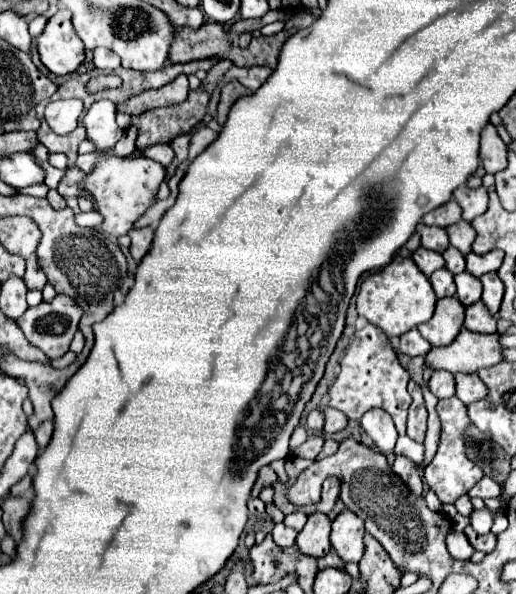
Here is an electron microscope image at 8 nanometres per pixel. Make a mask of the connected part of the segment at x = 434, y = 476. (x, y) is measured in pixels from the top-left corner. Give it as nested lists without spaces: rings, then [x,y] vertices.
[[[450,397],[450,399],[440,399],[438,405],[436,405],[436,413],[440,417],[440,425],[442,425],[442,431],[440,431],[440,445],[438,445],[438,451],[436,451],[436,457],[432,459],[432,463],[424,469],[424,481],[428,483],[428,487],[438,495],[438,499],[442,503],[454,503],[460,495],[468,493],[470,487],[474,487],[474,483],[478,483],[484,473],[482,469],[478,467],[476,469],[476,463],[468,459],[466,455],[466,439],[464,439],[464,433],[466,429],[470,427],[470,419],[468,419],[468,413],[466,413],[466,405],[462,401],[458,401],[458,397]]]

